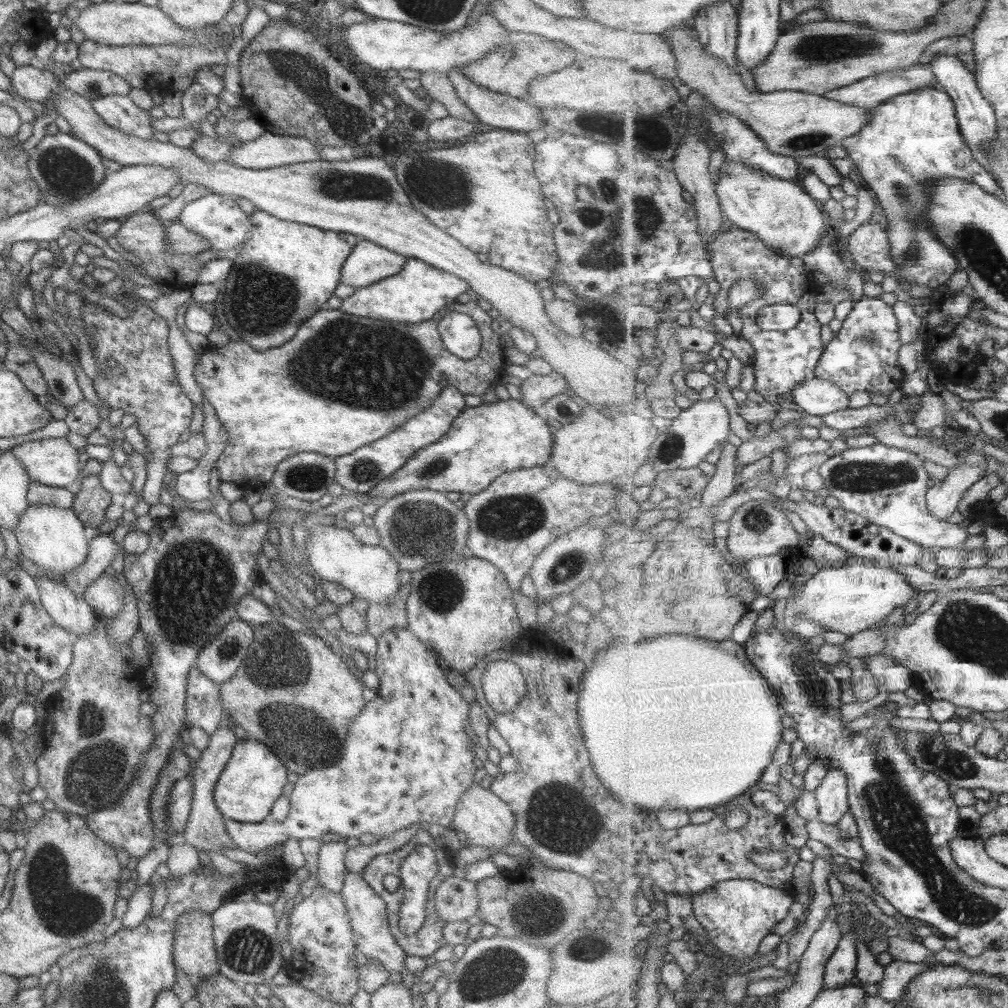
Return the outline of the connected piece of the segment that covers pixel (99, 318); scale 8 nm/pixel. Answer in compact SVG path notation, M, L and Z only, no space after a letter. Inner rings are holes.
M126 296L130 309L129 318L120 318L91 303L80 306L80 319L84 330L90 334L95 351L95 377L92 386L96 396L110 409L117 408L135 418L135 426L145 439L146 479L141 489L141 498L147 506L160 503L161 478L168 472L169 449L191 422L193 404L181 390L167 348L168 326L147 305ZM111 358L115 364L109 368L105 361Z

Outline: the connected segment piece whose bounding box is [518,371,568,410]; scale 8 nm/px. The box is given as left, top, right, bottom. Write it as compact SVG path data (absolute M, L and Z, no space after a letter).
M553 371L545 376L531 375L518 387L521 392L519 401L533 410L548 398L568 392L566 382Z

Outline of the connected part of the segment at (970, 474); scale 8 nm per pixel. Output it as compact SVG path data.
M972 447L963 453L962 462L950 469L948 478L933 483L928 492L929 512L939 520L947 520L957 512L957 506L967 488L987 475L987 462L980 447Z

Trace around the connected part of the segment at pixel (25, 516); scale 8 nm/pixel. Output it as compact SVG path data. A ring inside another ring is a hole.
M29 505L20 514L13 530L20 555L31 560L39 570L53 577L64 576L83 564L87 554L88 541L83 535L84 524L69 508L55 508L52 505Z

